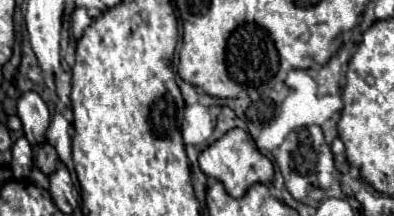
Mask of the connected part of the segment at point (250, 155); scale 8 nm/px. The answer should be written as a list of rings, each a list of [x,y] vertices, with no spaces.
[[[240,128],[230,130],[220,140],[212,142],[206,150],[202,150],[198,162],[200,162],[202,172],[208,178],[220,180],[224,184],[224,188],[228,190],[228,194],[232,194],[234,198],[240,198],[240,194],[246,194],[248,186],[252,186],[256,182],[260,182],[260,184],[272,182],[272,178],[274,178],[272,162],[264,154],[260,154],[252,136],[246,130],[240,130]]]

